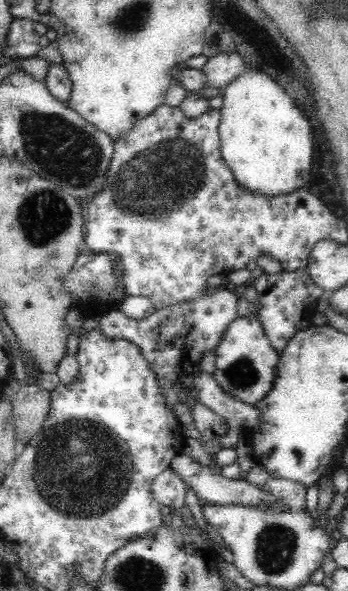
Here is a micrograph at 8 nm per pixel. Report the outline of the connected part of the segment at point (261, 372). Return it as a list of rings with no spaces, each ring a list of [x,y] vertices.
[[[237,316],[213,350],[216,356],[211,378],[227,396],[241,400],[243,404],[254,405],[268,395],[275,383],[279,353],[270,346],[258,316]]]

